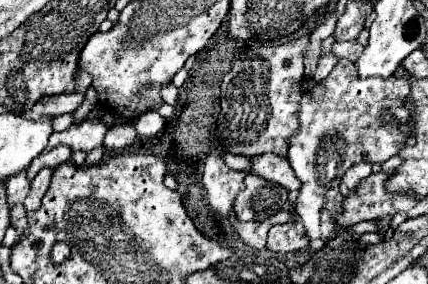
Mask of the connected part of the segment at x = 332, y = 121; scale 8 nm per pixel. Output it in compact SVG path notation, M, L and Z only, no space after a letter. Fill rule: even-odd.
M340 59L330 75L316 83L312 91L302 95L298 131L290 137L288 161L302 181L300 197L296 201L296 213L310 235L310 249L318 251L326 245L326 237L336 229L334 215L342 213L342 195L338 183L342 175L356 163L384 163L396 155L404 145L412 145L410 131L402 131L400 125L410 119L406 101L410 99L410 81L400 77L390 79L360 79L352 61ZM390 113L392 121L382 123L380 115Z

